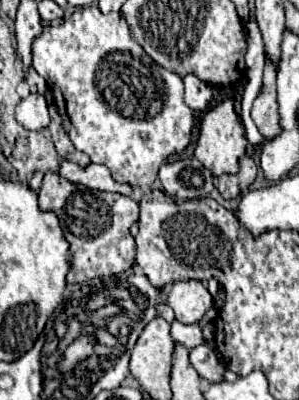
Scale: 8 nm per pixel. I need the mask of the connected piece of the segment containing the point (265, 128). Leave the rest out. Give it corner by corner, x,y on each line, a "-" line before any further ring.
267,59
267,67
263,73
265,89
255,99
253,109
251,109
251,117
253,117
259,133
263,135
263,139
271,139
281,131
279,113
277,113
277,97
275,97
275,75
277,75
275,65
269,63
269,59

